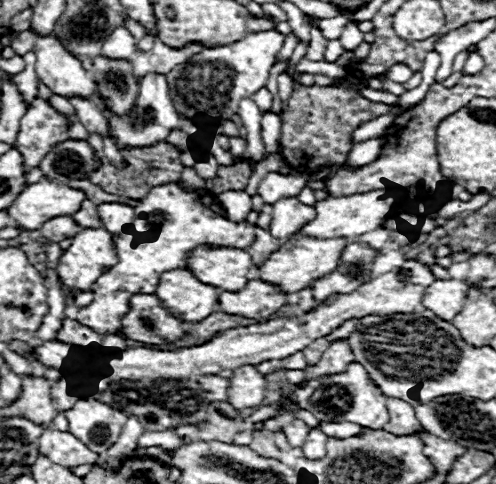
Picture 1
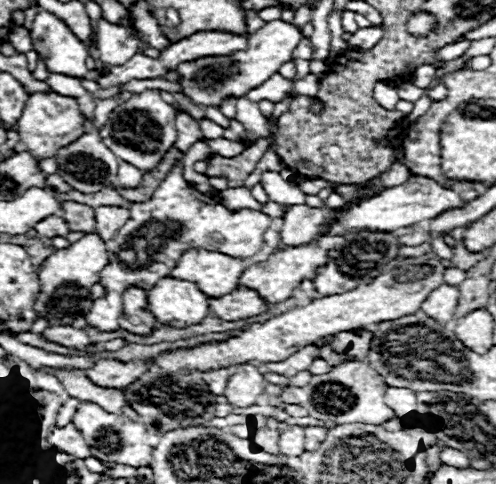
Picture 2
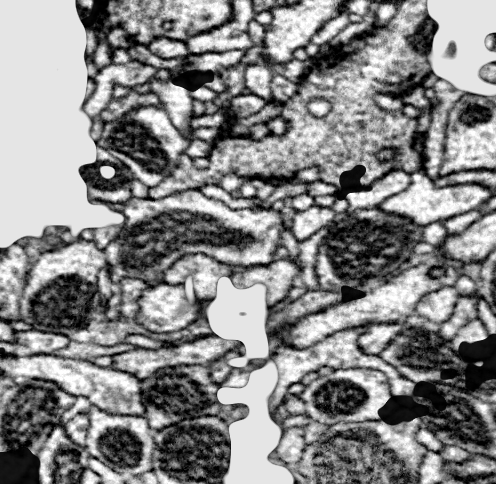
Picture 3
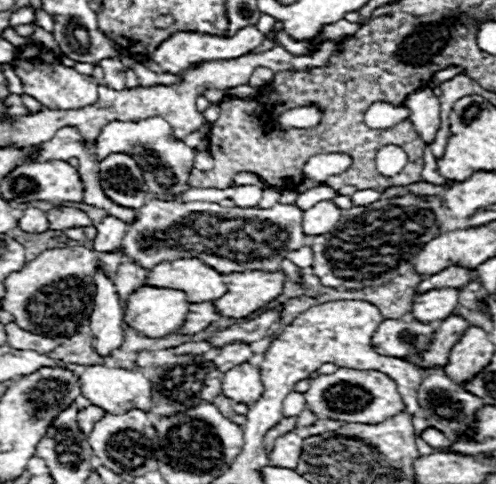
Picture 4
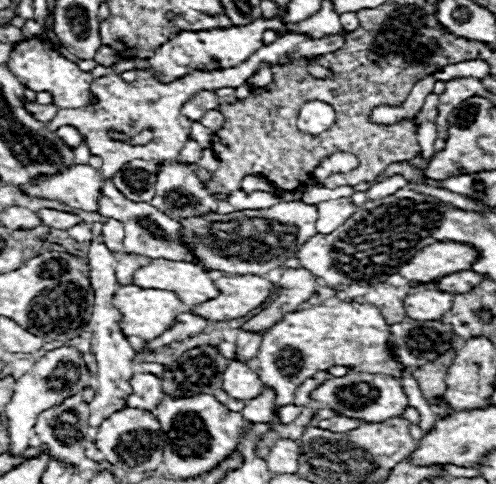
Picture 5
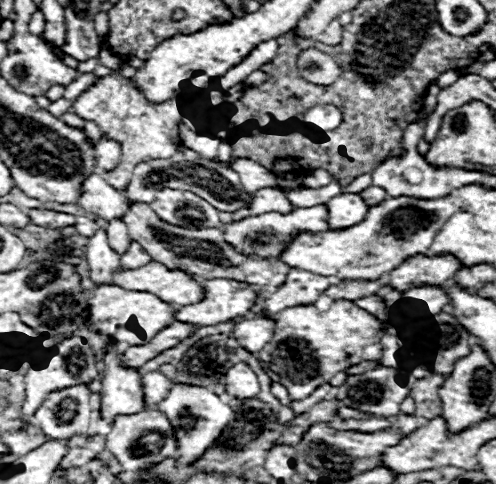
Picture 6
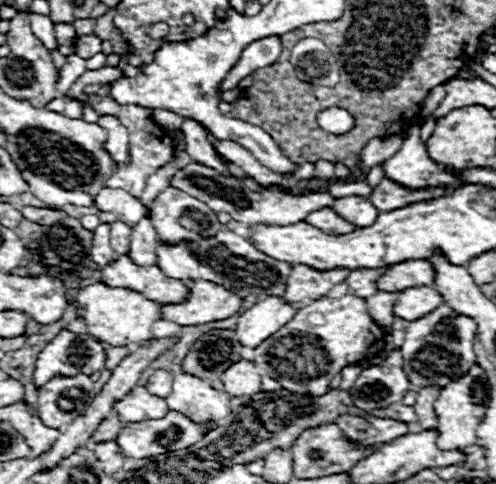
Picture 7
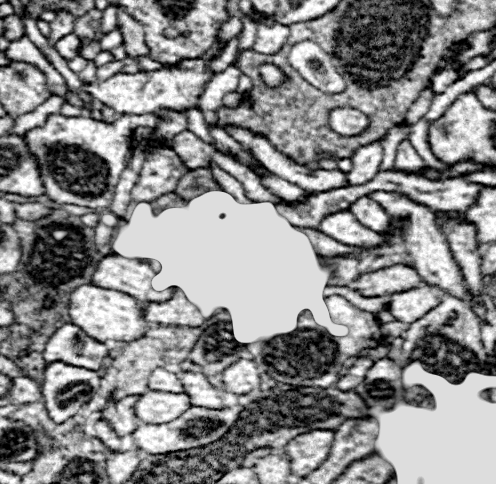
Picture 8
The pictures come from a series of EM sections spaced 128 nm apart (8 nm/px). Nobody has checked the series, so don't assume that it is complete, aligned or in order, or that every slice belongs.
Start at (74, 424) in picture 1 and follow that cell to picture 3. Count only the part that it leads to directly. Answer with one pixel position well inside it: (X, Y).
(124, 442)

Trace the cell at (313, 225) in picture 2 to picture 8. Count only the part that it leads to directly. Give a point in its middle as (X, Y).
(371, 215)

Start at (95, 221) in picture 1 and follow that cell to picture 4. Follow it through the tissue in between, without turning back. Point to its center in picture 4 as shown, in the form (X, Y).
(61, 218)

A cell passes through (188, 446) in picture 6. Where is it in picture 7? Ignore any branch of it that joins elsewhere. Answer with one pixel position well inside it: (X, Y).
(190, 395)

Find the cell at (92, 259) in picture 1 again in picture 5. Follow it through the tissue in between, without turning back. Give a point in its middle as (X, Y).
(51, 296)

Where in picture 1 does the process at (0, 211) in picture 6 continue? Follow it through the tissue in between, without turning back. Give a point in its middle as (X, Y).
(58, 229)

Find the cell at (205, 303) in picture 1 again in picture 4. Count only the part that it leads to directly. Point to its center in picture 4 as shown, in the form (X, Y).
(154, 312)

